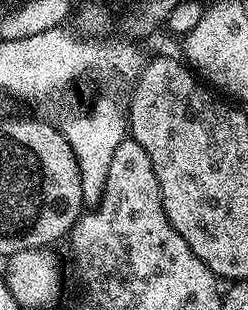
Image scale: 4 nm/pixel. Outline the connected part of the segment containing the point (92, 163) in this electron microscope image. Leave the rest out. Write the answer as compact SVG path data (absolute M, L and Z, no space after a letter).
M101 95L93 103L93 108L86 115L73 115L63 130L71 149L76 153L79 173L81 174L81 197L86 204L96 205L103 197L103 189L107 185L107 169L111 169L111 157L115 157L115 149L127 138L127 111L117 104L113 95Z

